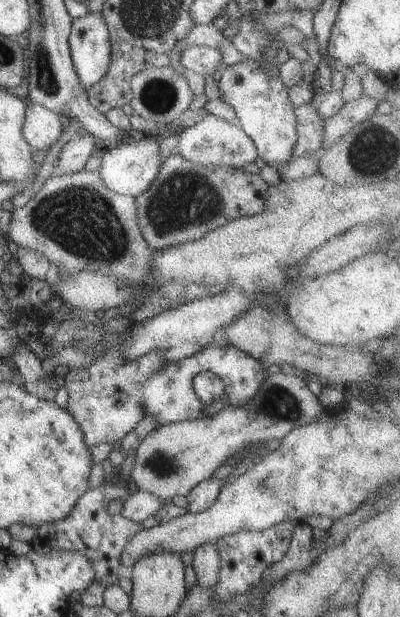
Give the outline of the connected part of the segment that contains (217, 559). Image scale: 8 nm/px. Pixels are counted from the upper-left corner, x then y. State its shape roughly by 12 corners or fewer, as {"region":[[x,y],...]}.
{"region":[[216,544],[195,549],[192,566],[199,584],[218,583],[221,557]]}

